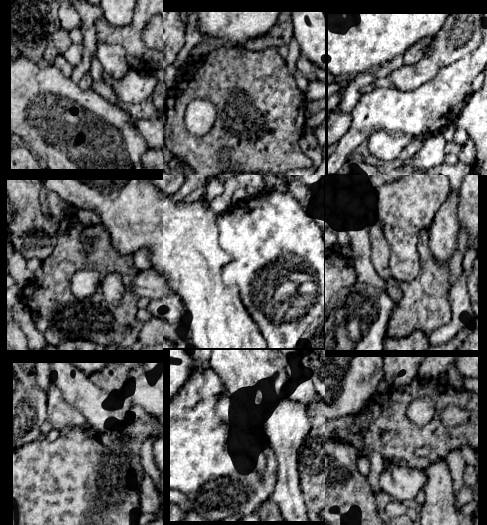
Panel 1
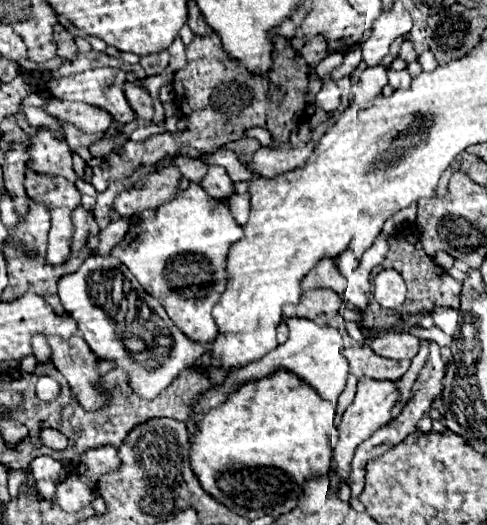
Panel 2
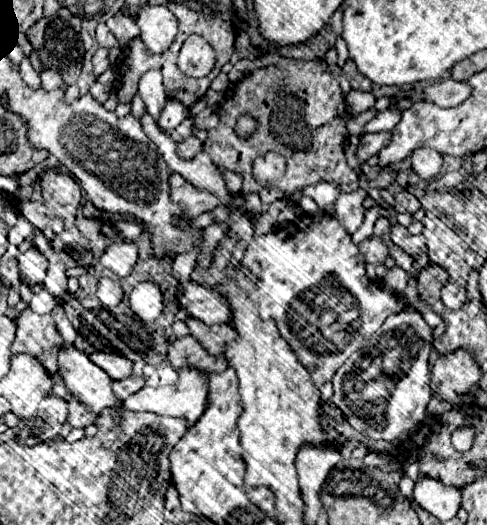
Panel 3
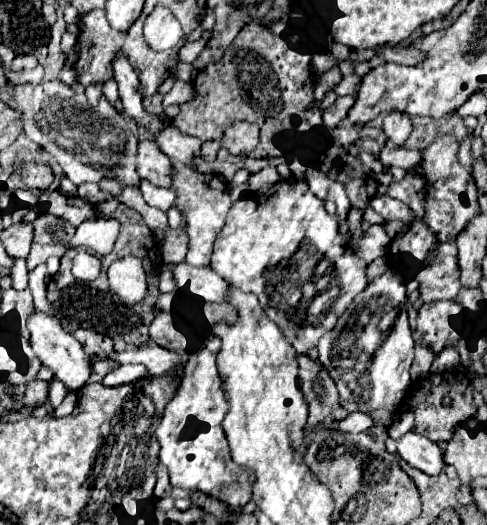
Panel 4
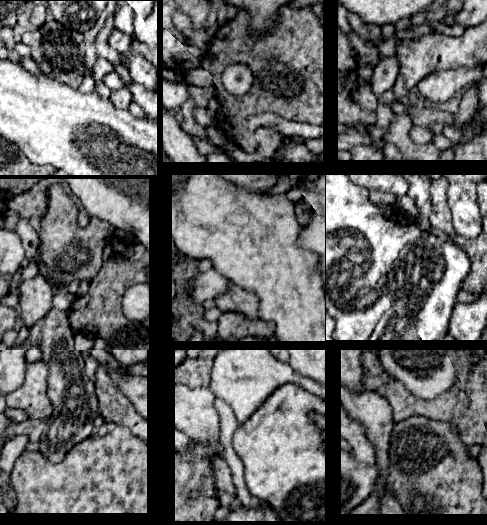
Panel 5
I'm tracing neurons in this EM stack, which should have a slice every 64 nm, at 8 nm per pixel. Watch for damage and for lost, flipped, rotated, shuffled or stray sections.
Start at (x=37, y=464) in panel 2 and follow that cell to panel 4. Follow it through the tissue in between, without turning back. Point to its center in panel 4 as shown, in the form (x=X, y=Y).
(x=418, y=452)

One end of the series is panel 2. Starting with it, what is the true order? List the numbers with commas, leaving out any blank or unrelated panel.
2, 5, 1, 3, 4

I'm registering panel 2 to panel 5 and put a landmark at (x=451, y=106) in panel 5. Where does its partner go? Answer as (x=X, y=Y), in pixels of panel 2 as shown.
(x=78, y=138)

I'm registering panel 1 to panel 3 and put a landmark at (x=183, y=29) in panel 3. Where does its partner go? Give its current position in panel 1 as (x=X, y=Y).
(x=145, y=3)

